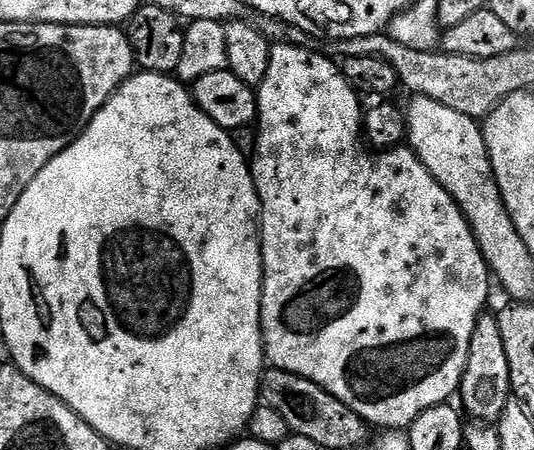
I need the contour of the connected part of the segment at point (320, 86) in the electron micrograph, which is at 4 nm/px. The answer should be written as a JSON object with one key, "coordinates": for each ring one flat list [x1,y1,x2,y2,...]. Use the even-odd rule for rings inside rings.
{"coordinates":[[275,42,270,48,268,73,256,88,258,140,254,143,250,172,254,175,256,193,262,206,260,234,264,355,273,370,287,371,320,385,320,389,344,401,348,409,352,409,375,428,406,429,416,421,416,417,420,417,420,413,453,400,453,395,455,398,456,392,461,388,468,365,472,333,476,329,478,318,487,310,486,298,490,295,490,283,492,287,492,272,480,253,478,242,464,213,444,189,444,185,432,177,416,152,406,145,375,151,365,151,362,148,364,106,362,107,363,100,359,92,350,86,350,82,343,77,339,64,329,54,321,55,318,51,310,50,307,46,295,47,293,43]]}

